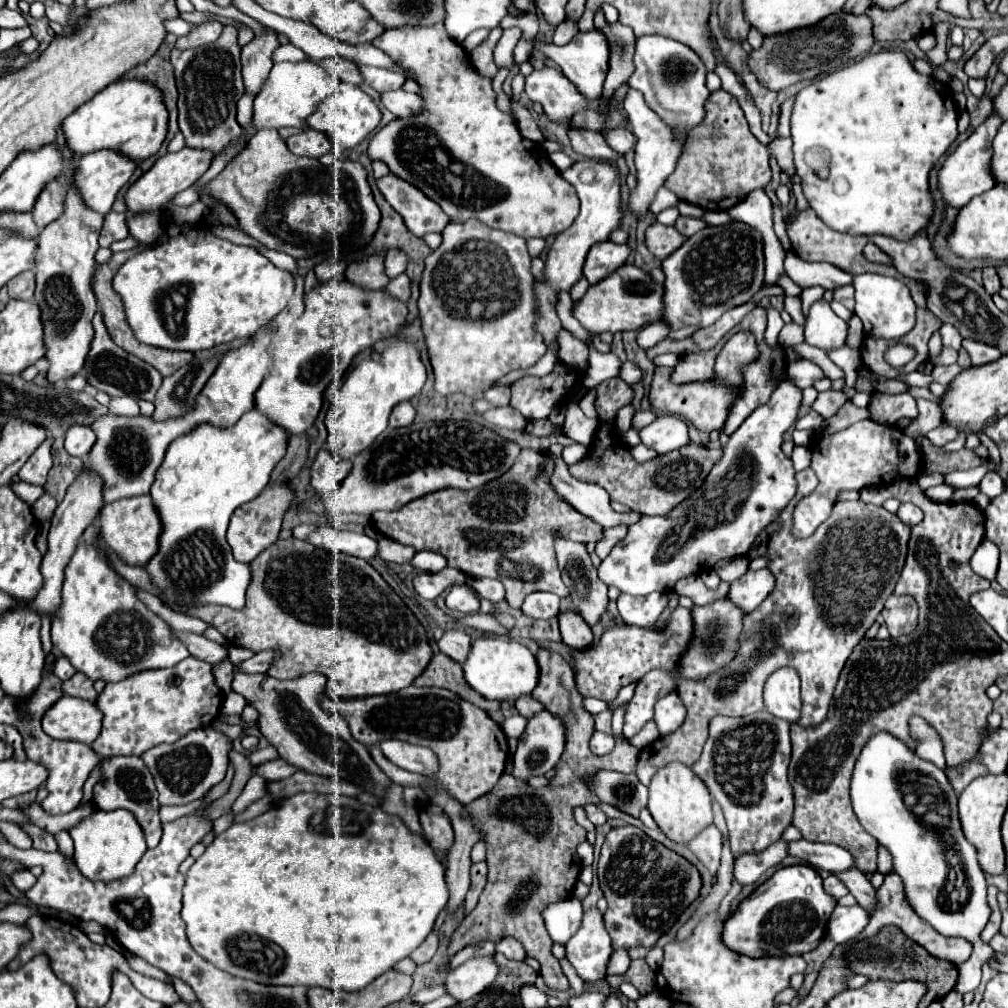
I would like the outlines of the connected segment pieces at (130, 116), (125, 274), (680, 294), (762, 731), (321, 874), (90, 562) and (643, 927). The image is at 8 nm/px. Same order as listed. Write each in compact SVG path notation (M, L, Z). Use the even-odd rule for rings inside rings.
M116 81L68 115L62 121L62 131L66 145L74 155L112 149L138 163L152 157L160 149L168 131L168 111L154 85L144 81Z
M174 223L154 247L146 247L140 255L128 259L114 275L112 285L124 301L126 319L138 341L154 347L196 353L200 349L254 335L288 305L294 291L294 277L272 265L264 255L256 255L252 247L230 243L210 231L191 228L188 223Z
M728 223L728 225L710 225L692 237L674 251L670 257L662 261L662 271L666 275L664 281L664 309L662 309L662 323L668 325L670 333L668 339L680 341L690 337L702 327L712 325L722 313L728 309L750 301L760 287L764 285L764 253L762 253L762 237L746 223Z
M768 711L710 721L710 737L692 769L724 811L734 855L766 849L792 823L794 797L786 777L790 749L790 723Z
M296 793L288 799L284 799L278 807L274 805L266 813L246 821L246 823L234 823L224 833L220 833L204 851L204 855L190 867L186 873L186 885L184 885L184 907L182 907L182 919L186 923L188 941L194 947L194 951L204 957L206 961L212 961L216 967L244 979L252 979L264 985L312 985L312 987L328 987L328 989L346 989L346 991L358 991L364 989L370 981L392 969L400 959L408 957L430 933L436 917L446 905L448 889L444 883L444 867L438 861L436 853L430 849L428 841L422 835L412 833L404 821L398 815L386 813L378 807L370 807L360 803L354 797L344 795L324 795L324 793ZM334 803L348 803L344 805L344 821L342 827L346 835L324 835L316 833L310 827L310 819L314 813L328 809ZM348 809L354 809L354 815L348 815ZM352 821L356 821L356 835L352 833Z
M80 541L64 575L62 607L52 621L52 643L90 679L120 681L142 669L172 667L190 655L172 637L170 629L162 627L158 615L138 601L134 587L116 575L94 547Z
M634 825L616 827L606 835L598 861L598 881L608 901L604 923L614 949L654 947L686 907L698 899L702 889L702 877L696 865L650 839Z

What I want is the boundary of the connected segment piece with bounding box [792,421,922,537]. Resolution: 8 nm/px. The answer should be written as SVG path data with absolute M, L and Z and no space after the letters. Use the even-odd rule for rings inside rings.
M860 421L844 431L838 431L830 437L816 439L812 445L812 469L818 477L818 487L804 499L798 501L792 513L792 535L794 537L810 537L814 529L826 521L830 515L838 493L850 491L850 489L862 489L868 485L888 485L896 479L912 479L920 471L922 455L918 451L918 445L914 439L904 437L902 429L894 429L888 425L872 423L872 421Z

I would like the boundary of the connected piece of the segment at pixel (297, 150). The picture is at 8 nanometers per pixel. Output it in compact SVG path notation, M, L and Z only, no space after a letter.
M306 129L300 135L290 137L286 143L288 143L288 149L300 157L316 157L318 159L332 151L332 141L326 139L324 133L314 131L314 129Z

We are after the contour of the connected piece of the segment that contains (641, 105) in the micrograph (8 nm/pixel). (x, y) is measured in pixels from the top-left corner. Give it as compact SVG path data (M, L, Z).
M628 89L626 99L624 99L624 109L628 113L628 119L632 123L632 133L636 135L636 153L634 153L634 165L636 165L636 187L630 191L628 197L628 209L636 219L642 219L650 213L650 205L658 193L658 189L664 185L668 175L674 171L676 161L680 157L682 145L678 141L670 141L670 129L666 129L666 123L646 105L642 93Z

